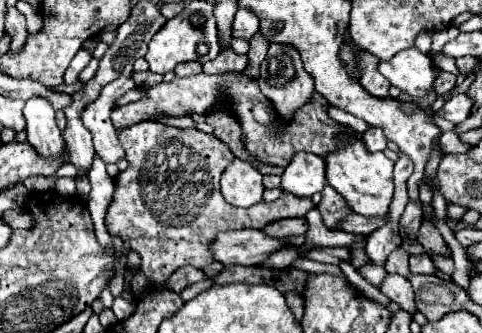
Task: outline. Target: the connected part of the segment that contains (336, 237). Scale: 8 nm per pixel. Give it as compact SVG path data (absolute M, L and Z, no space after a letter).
M318 208L310 210L306 214L306 220L310 222L310 228L306 232L306 250L312 244L320 244L320 246L350 246L354 240L366 240L364 236L354 236L354 234L348 234L348 232L328 230L322 224L322 216L320 216Z

